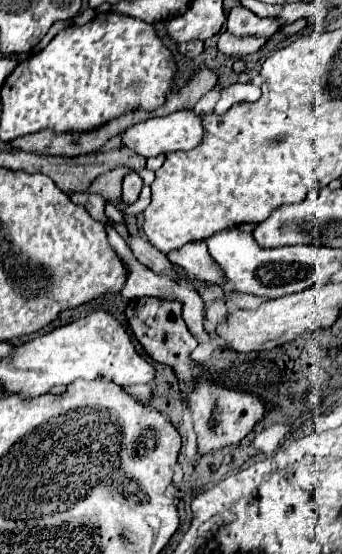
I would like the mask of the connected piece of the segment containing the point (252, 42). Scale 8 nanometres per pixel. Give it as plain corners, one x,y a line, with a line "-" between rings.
228,32
220,34
220,40
218,40
218,50
226,56
236,56
236,58
242,58
242,56
248,56
252,52
256,52
268,38
264,36
232,36

